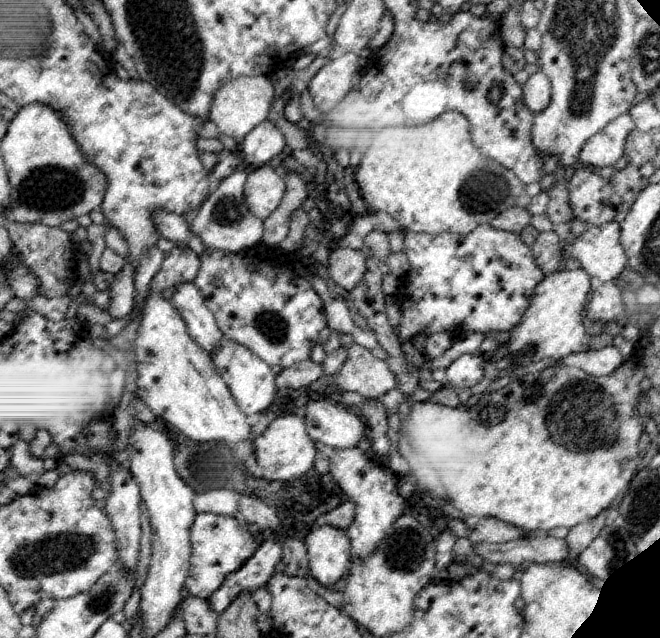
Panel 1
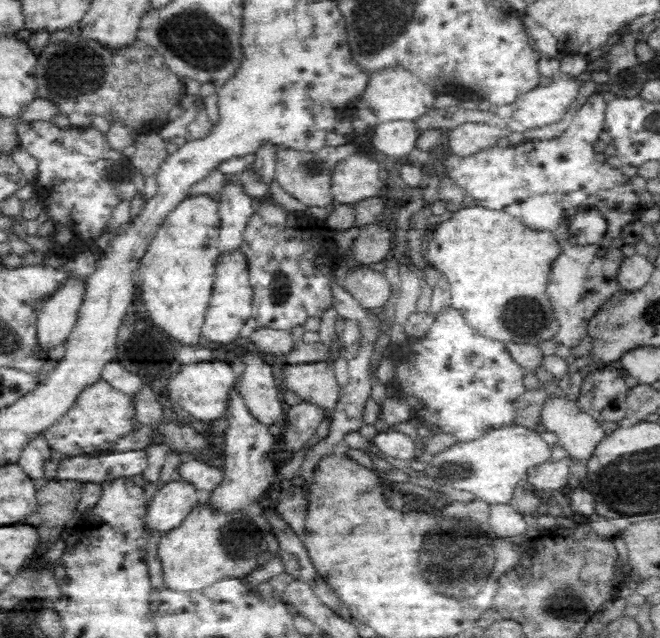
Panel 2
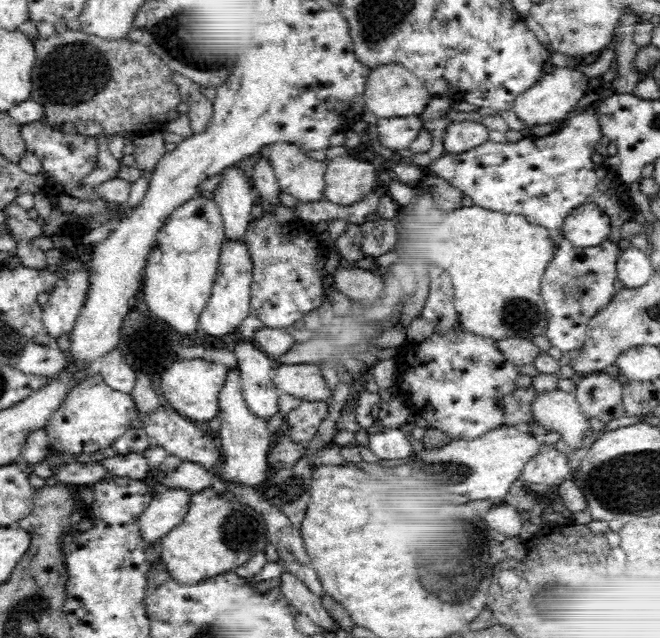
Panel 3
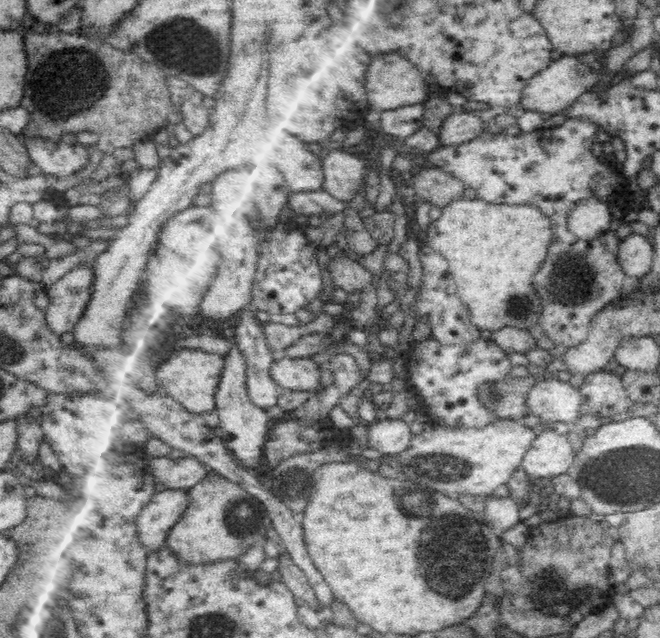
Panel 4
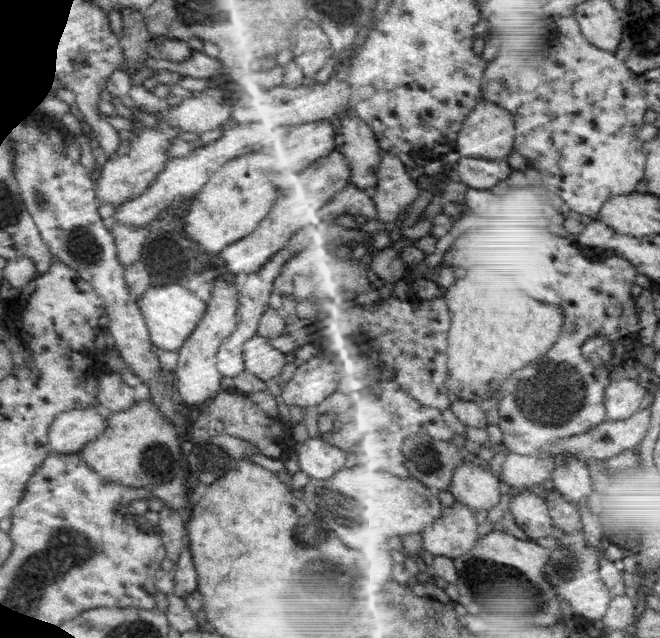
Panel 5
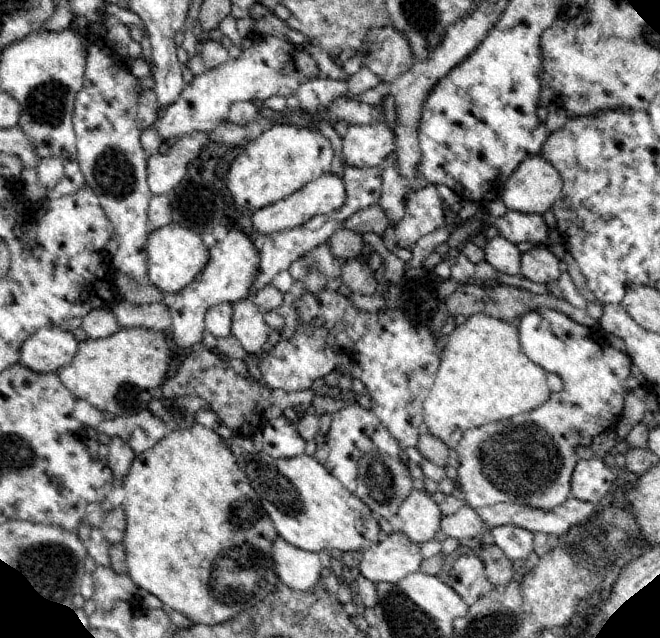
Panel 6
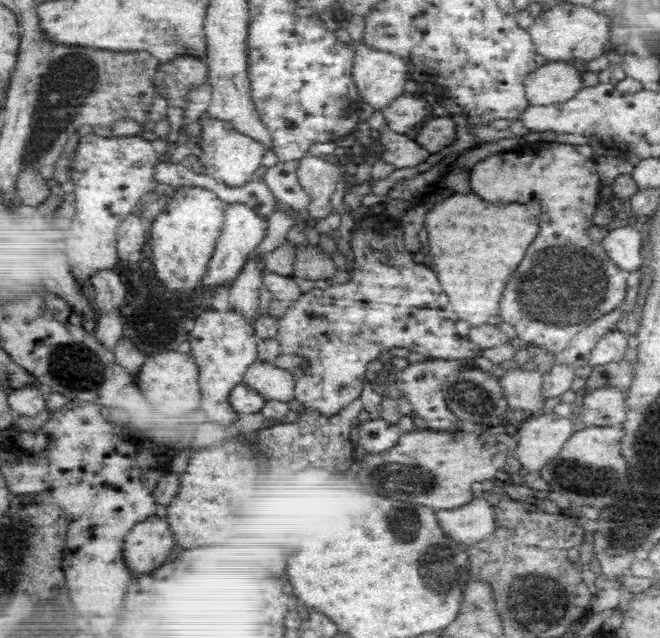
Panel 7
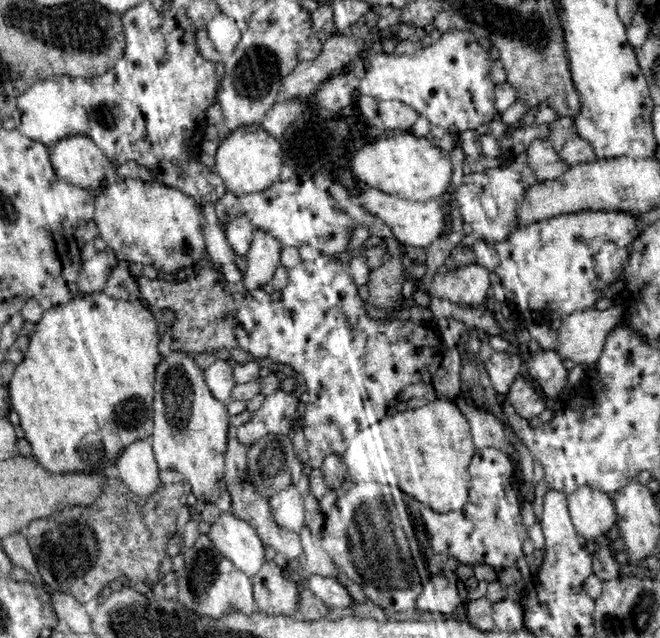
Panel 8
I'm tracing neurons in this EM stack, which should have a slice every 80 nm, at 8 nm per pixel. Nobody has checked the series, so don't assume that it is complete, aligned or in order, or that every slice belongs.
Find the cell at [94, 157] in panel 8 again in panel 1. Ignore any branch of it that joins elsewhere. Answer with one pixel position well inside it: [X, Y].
[328, 547]

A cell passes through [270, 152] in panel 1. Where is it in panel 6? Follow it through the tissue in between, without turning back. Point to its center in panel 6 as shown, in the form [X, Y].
[515, 227]

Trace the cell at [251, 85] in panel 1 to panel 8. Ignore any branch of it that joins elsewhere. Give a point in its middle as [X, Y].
[581, 335]

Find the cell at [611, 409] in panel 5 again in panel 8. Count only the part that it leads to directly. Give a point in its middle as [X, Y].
[439, 596]

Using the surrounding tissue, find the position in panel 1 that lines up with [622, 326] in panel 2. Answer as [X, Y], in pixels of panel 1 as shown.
[559, 137]

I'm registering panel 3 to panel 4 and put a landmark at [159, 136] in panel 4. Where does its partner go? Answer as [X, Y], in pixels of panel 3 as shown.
[162, 129]

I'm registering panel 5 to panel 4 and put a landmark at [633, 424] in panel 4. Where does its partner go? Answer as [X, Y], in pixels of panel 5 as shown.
[540, 552]

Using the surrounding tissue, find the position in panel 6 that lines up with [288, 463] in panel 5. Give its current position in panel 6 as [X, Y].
[250, 438]

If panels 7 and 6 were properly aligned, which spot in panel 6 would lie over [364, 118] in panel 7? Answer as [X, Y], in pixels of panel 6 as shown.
[495, 199]

